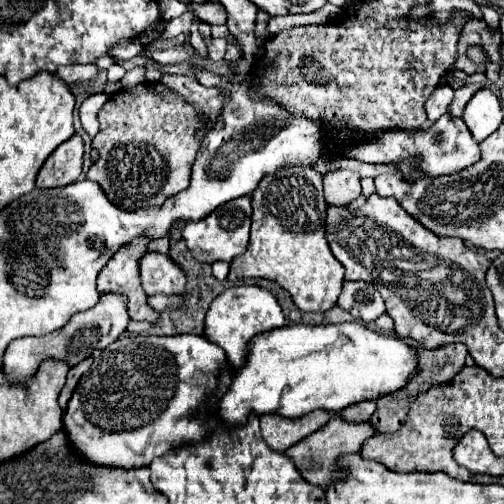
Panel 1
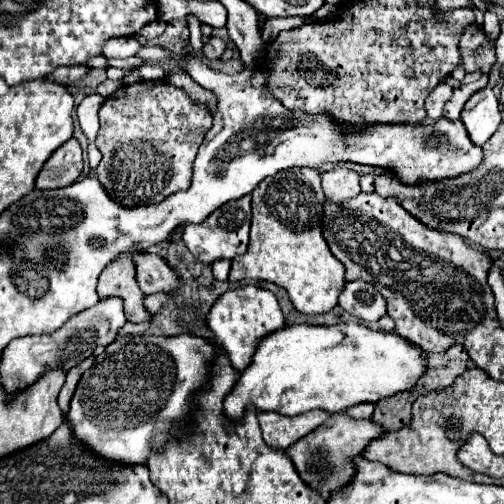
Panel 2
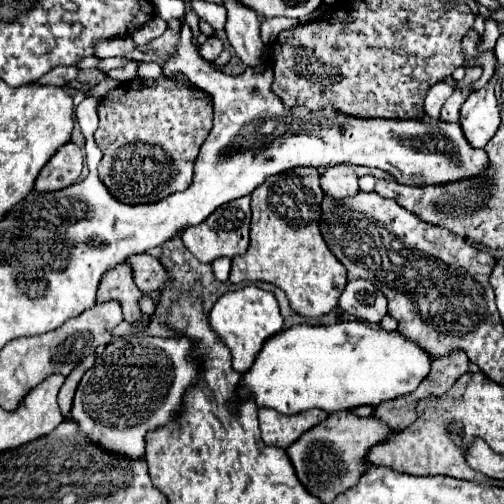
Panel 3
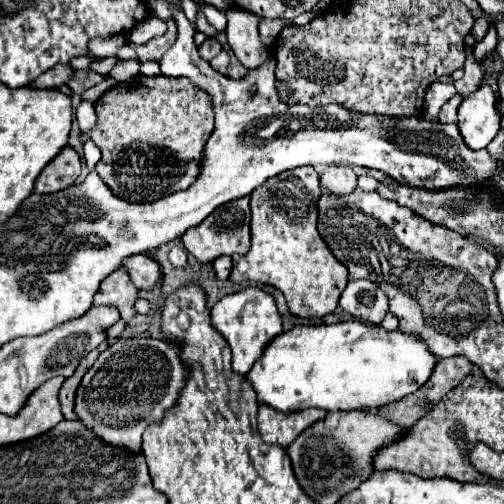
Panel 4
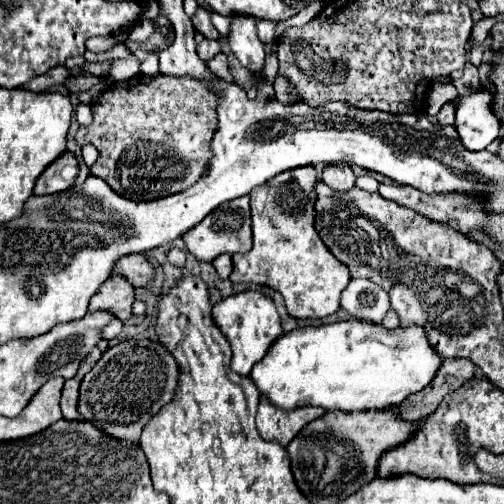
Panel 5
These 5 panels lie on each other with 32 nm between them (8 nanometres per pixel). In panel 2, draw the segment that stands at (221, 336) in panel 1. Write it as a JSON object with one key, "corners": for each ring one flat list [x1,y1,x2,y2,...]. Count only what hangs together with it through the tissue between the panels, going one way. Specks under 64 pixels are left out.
{"corners":[[244,286,244,288,228,290,226,294,222,294,210,308,206,322,208,322,208,328,212,330,216,342,228,350,232,366,238,372,242,372,250,364,250,360,258,348,258,342,264,336,284,328,284,316,282,316,276,296,258,286]]}

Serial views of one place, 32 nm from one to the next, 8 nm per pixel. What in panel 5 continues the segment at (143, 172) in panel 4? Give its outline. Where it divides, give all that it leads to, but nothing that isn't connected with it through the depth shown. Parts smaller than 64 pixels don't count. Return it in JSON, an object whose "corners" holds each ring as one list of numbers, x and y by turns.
{"corners":[[138,74,126,82,114,82,102,90,92,102,92,124,80,126,76,144,92,144,98,150,98,160,90,166,90,174,108,182,108,186,128,200,158,200,168,194,184,192,208,170,212,152,210,142,216,134,218,100,206,80,194,76,144,76]]}

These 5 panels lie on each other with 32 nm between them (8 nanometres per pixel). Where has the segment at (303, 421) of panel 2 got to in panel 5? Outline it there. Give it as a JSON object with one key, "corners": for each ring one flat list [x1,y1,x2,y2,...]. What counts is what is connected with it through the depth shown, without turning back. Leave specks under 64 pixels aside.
{"corners":[[262,398,256,424,264,440,278,442,280,446,288,446,290,440,300,432,300,428,304,428,310,420,320,418,324,412,326,412,324,408,314,408,314,406,304,406,284,412]]}

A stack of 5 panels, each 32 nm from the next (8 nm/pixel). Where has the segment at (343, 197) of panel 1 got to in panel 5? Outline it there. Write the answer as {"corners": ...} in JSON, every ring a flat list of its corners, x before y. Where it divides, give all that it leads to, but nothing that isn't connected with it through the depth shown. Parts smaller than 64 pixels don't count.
{"corners":[[326,164,322,170,322,182,334,190,350,190,354,180,356,176,348,164]]}

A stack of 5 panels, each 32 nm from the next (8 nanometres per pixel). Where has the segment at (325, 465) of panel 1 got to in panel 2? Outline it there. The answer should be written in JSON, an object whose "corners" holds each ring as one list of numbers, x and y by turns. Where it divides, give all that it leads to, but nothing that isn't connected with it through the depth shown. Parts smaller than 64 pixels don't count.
{"corners":[[336,412,326,420,326,424,322,424,314,432,308,432,308,436,302,436,296,444,292,444,286,454,294,462,296,472,302,476,302,480,312,486,312,490,320,492,324,500,328,500,332,492,348,486,354,480,356,464,352,464,352,460,356,456,362,456,364,448,380,436,384,436,384,430,374,420,356,420,344,412]]}

